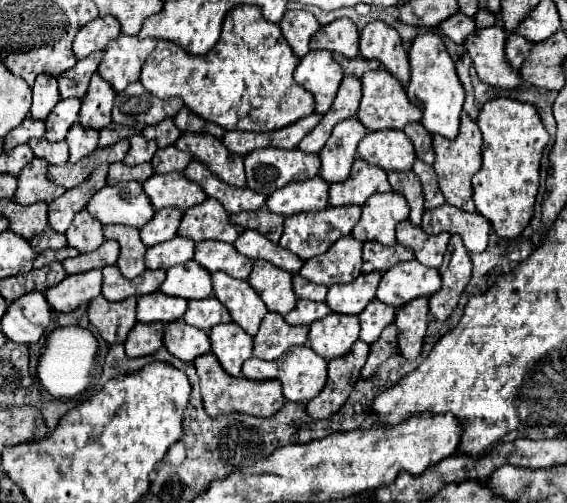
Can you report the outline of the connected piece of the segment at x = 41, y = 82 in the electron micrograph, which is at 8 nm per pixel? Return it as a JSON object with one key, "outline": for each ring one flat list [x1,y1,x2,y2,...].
{"outline":[[41,73,35,79,33,85,33,105,31,105,31,117,45,121,45,117,51,113,51,109,59,101,59,89,57,89,57,79,51,77,49,73]]}

